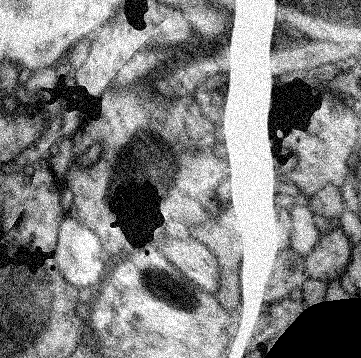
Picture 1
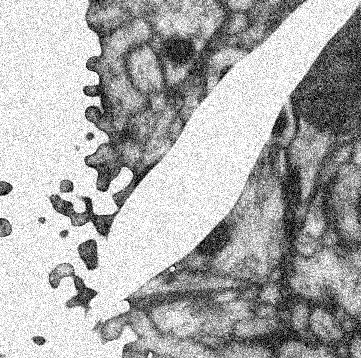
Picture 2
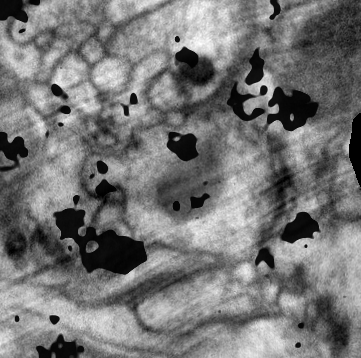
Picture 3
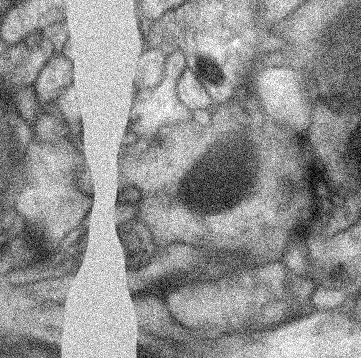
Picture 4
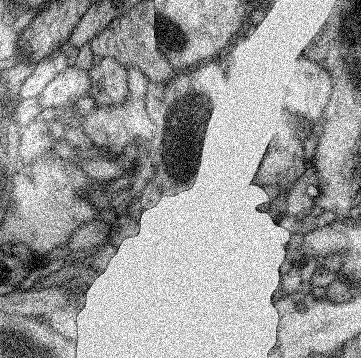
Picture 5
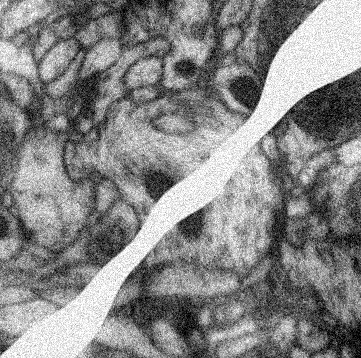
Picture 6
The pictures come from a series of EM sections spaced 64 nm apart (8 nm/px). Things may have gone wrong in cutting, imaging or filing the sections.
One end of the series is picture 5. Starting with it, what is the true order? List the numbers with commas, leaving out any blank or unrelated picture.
5, 1, 4, 3, 2, 6

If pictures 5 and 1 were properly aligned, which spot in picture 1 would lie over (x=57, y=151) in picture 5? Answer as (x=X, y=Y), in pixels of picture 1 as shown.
(x=307, y=192)

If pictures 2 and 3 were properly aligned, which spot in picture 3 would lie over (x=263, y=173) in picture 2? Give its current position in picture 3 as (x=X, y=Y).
(x=244, y=149)

